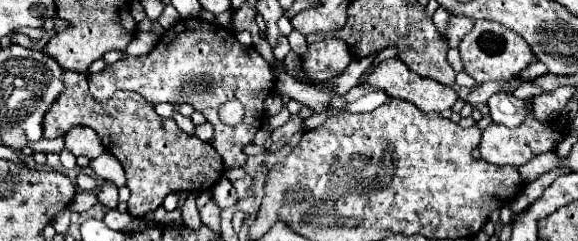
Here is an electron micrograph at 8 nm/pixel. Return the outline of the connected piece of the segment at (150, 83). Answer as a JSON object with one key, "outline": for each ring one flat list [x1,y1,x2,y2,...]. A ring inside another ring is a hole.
{"outline":[[199,18,179,20,167,30,159,44,143,56,129,56,105,70,89,76,89,90,95,100,109,100,117,90,135,90,147,102,171,102,175,106,187,102,213,124,213,148,221,154,227,168,241,168,247,160,243,146,251,144,263,120,263,102,275,84,273,68,261,62,261,54,251,46,239,46,239,40,229,28,219,28],[229,100,239,100,245,106,243,122,237,126,221,126,217,110]]}

